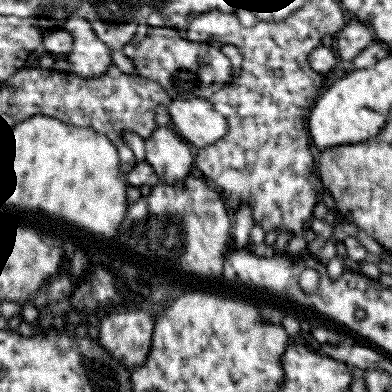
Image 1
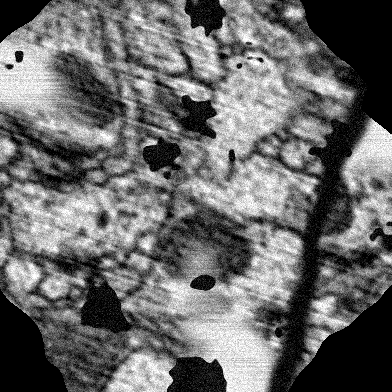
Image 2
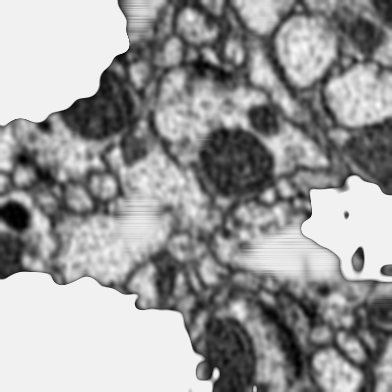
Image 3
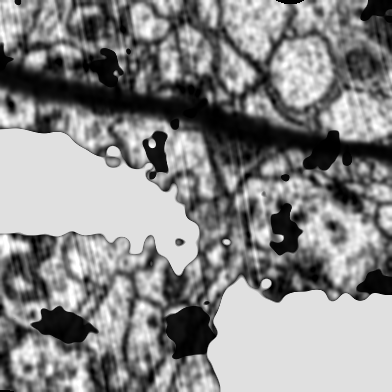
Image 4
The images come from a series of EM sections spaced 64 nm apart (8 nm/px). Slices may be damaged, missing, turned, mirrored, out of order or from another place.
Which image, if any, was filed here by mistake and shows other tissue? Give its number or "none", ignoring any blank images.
1

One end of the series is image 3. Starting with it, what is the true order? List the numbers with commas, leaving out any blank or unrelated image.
3, 2, 4

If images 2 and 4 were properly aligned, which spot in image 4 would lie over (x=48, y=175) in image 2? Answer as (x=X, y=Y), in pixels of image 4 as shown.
(x=315, y=283)

